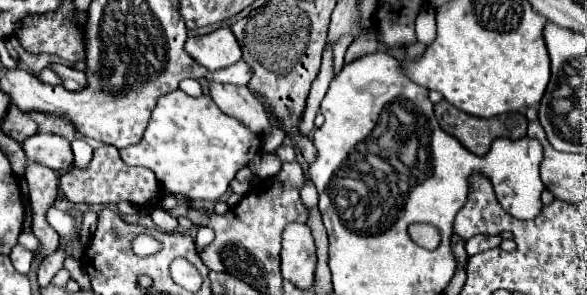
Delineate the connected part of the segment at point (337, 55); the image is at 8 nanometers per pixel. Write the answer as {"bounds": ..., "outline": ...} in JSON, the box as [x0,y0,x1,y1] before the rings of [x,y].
{"bounds":[333,38,353,74],"outline":[[[345,38],[345,40],[341,40],[339,42],[339,46],[334,46],[333,48],[333,62],[334,62],[334,72],[335,74],[339,74],[341,72],[341,68],[345,65],[344,56],[349,44],[351,44],[353,40],[351,38]]]}

